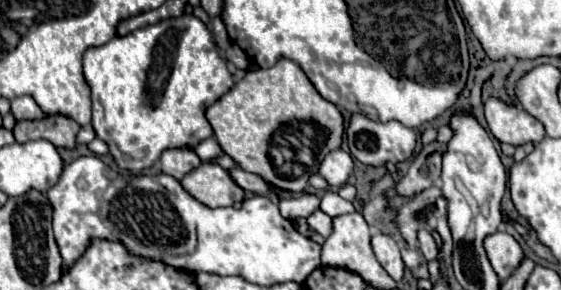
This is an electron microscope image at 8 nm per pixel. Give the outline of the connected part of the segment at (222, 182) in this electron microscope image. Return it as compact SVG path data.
M202 163L182 179L184 189L208 207L230 207L244 201L244 189L230 179L230 173L218 163Z

